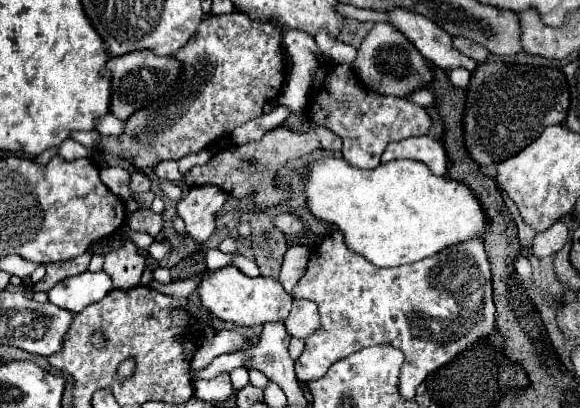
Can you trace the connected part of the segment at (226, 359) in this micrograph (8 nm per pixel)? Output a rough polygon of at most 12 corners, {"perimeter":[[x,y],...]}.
{"perimeter":[[244,353],[215,357],[200,373],[190,373],[193,381],[211,380],[244,364]]}

